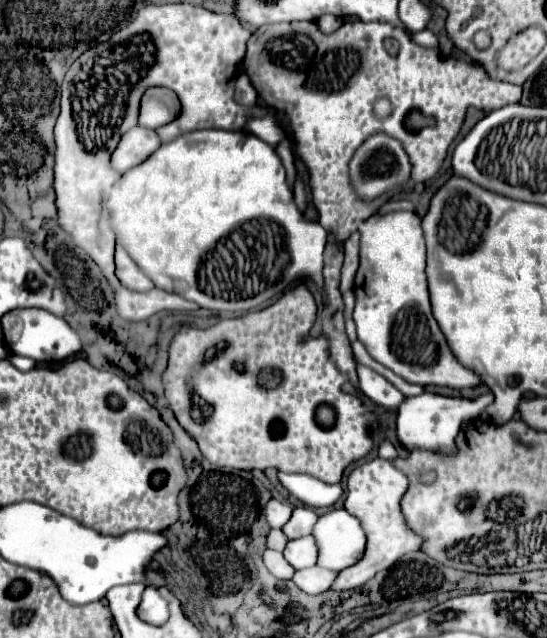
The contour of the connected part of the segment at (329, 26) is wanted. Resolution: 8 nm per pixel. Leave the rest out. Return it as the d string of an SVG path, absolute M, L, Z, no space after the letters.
M320 16L320 20L318 20L318 26L320 26L320 30L324 32L324 34L330 34L330 32L334 32L334 30L338 30L340 26L342 26L342 18L336 18L336 16Z

